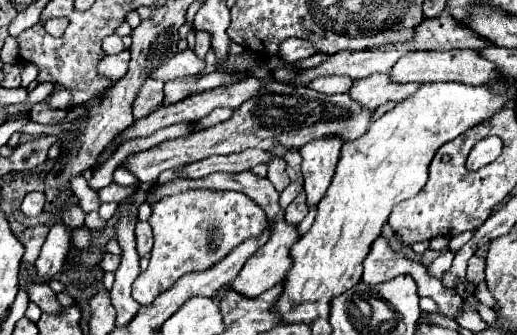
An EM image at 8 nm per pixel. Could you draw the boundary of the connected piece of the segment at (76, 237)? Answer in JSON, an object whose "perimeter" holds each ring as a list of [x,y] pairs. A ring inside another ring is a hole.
{"perimeter":[[[76,228],[76,232],[72,234],[72,240],[80,250],[90,250],[92,246],[92,234],[88,232],[88,228]]]}

